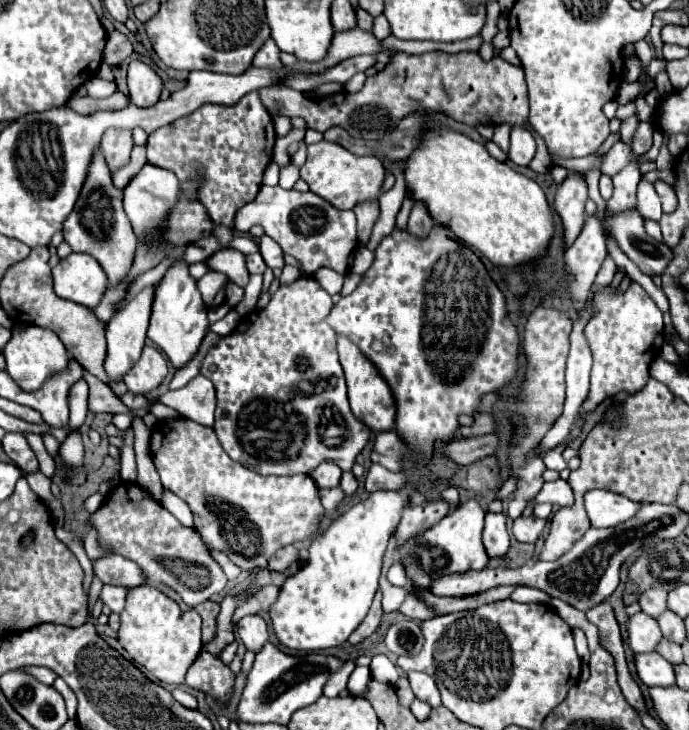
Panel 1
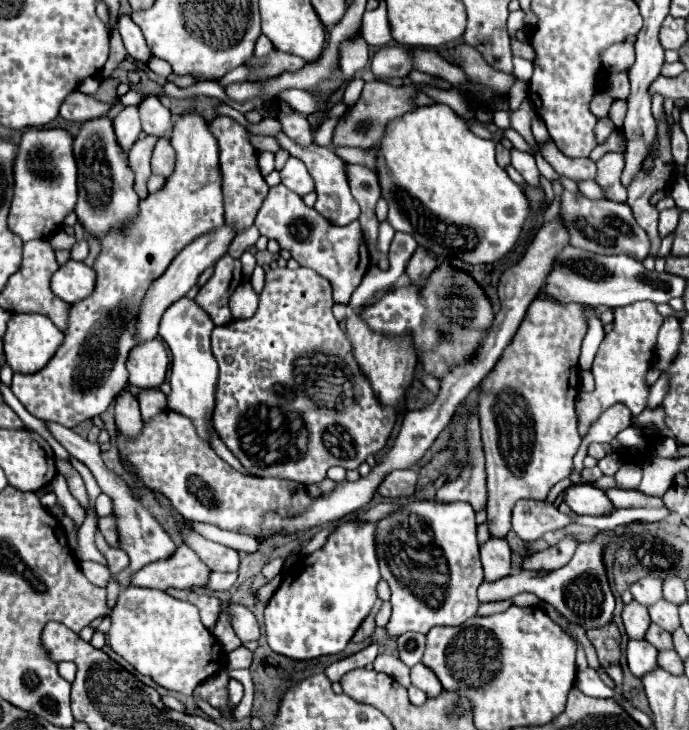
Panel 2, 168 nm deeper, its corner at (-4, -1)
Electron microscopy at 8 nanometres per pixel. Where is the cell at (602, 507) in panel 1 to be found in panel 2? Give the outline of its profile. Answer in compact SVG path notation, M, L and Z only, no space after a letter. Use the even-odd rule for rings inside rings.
M590 484L570 486L564 492L562 500L572 512L588 516L608 516L608 508L612 508L612 502L606 498L606 494Z

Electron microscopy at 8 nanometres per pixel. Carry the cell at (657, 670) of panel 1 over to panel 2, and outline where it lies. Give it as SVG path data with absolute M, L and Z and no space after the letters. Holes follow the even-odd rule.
M628 640L628 646L626 646L626 660L628 660L628 668L634 676L642 678L644 672L656 668L656 656L658 656L658 650L648 644L646 640Z

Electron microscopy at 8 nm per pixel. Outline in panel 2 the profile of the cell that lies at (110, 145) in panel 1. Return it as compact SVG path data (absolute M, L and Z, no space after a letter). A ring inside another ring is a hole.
M126 106L112 122L114 122L114 132L118 138L118 144L128 152L132 148L132 144L138 140L138 134L142 132L138 108Z

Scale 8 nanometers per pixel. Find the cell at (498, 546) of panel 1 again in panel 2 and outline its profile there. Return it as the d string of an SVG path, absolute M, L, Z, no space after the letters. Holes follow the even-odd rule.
M488 540L480 546L480 560L484 568L484 582L496 582L512 574L510 546L506 540Z

